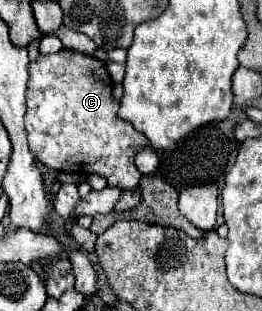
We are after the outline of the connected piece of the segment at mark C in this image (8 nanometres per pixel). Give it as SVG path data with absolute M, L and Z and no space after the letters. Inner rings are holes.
M63 48L57 54L39 54L37 60L29 62L29 88L27 88L25 128L27 128L27 134L29 134L29 150L31 150L33 158L35 158L35 162L39 162L39 164L43 164L47 168L53 168L57 172L67 172L67 174L79 174L79 172L81 172L81 176L97 174L97 176L103 176L107 180L107 184L113 186L113 188L121 188L121 190L133 190L133 188L137 188L139 180L141 180L141 174L139 174L139 170L135 166L135 156L137 156L137 152L141 152L141 148L151 148L151 146L145 140L145 136L141 136L139 132L135 132L129 122L125 122L125 120L119 118L117 110L119 110L119 102L113 100L113 82L111 82L111 76L107 72L107 66L99 58L85 56L85 54L79 54L75 50Z

